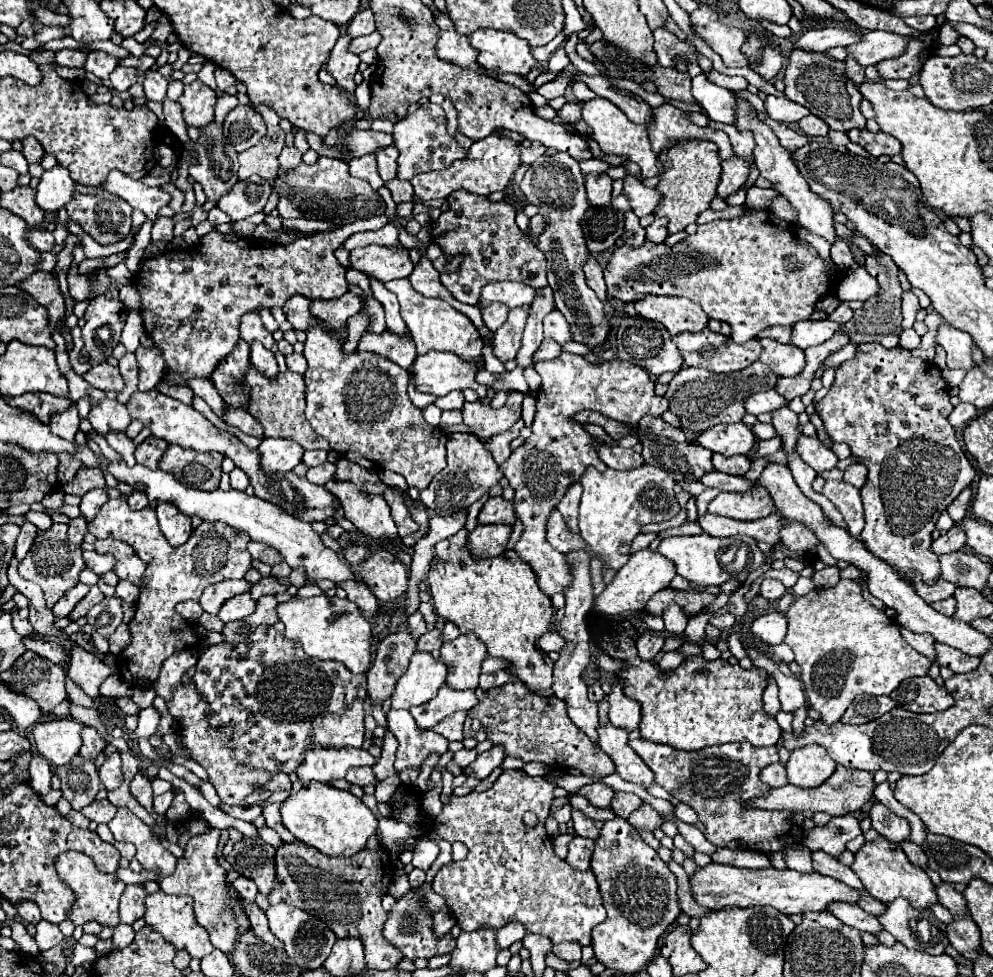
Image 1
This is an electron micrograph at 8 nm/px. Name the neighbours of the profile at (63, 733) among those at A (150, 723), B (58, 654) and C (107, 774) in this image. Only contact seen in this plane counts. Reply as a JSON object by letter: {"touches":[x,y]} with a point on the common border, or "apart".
{"A":"apart","B":"apart","C":"apart"}

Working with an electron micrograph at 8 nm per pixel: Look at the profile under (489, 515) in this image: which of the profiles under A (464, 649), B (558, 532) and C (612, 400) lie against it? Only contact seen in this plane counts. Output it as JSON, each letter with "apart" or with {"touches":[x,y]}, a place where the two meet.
{"A":"apart","B":"apart","C":{"touches":[514,509]}}

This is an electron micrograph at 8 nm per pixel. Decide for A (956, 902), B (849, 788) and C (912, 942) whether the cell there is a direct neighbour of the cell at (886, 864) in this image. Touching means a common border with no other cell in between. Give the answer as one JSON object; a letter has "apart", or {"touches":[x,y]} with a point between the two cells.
{"A":{"touches":[935,894]},"B":"apart","C":{"touches":[908,902]}}

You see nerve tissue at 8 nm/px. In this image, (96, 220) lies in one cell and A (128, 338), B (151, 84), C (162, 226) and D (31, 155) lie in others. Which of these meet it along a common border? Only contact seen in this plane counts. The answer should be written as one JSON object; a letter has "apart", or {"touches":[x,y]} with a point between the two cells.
{"A":"apart","B":"apart","C":"apart","D":"apart"}

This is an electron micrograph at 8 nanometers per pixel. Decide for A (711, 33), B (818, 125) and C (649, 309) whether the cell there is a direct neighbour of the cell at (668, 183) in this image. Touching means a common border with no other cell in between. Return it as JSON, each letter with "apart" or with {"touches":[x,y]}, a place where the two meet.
{"A":"apart","B":"apart","C":"apart"}

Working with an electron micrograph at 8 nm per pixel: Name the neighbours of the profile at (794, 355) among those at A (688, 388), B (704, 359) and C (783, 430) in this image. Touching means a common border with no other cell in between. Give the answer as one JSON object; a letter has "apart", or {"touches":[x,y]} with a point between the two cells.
{"A":{"touches":[769,367]},"B":{"touches":[761,348]},"C":"apart"}

